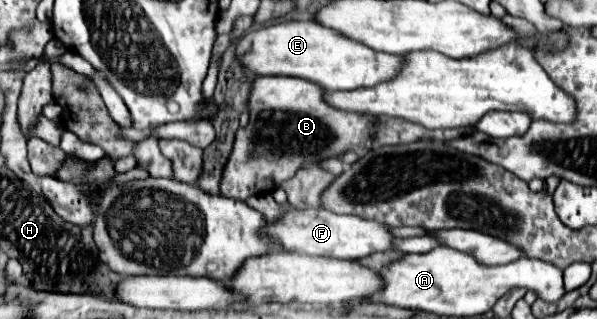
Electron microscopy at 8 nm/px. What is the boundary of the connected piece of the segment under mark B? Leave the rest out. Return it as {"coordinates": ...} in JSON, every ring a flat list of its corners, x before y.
{"coordinates":[[256,77,252,81,252,91,248,99,250,123,246,129,240,129,236,133,234,151,222,177,222,195,246,201,250,195,272,193,282,181,290,179,300,167,318,163,326,157,340,157,344,151,348,151,350,145,370,147,376,117,334,109,324,101,324,93,326,91,320,89,318,85,296,77]]}

